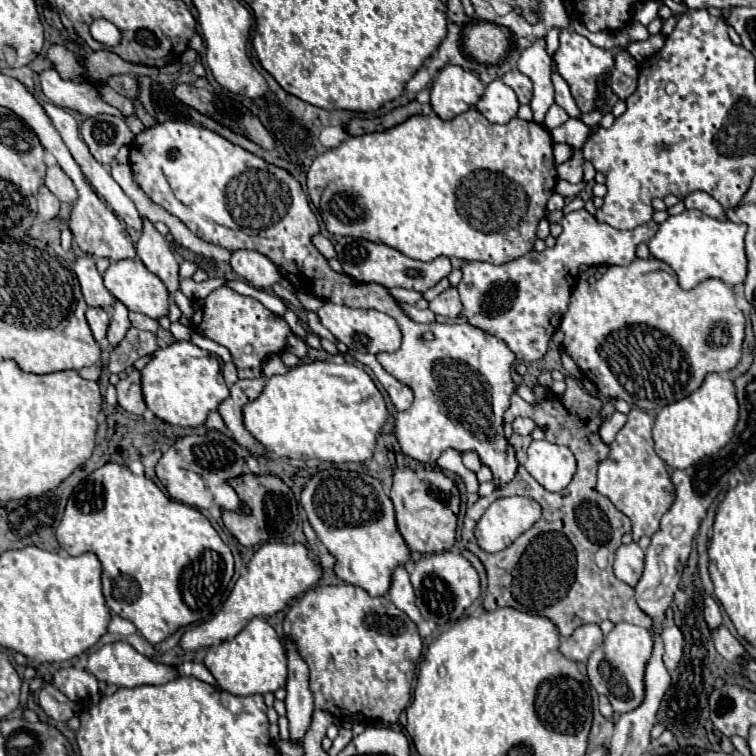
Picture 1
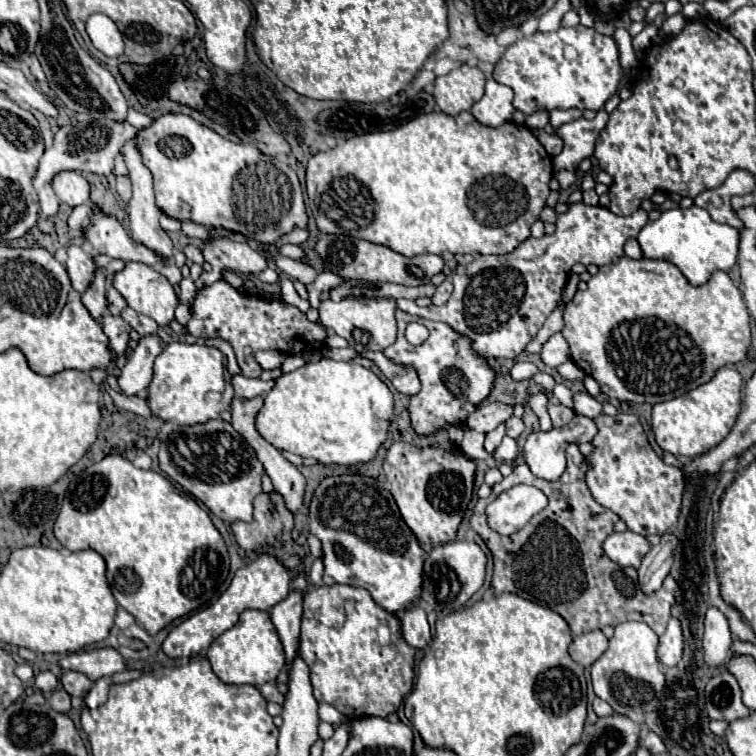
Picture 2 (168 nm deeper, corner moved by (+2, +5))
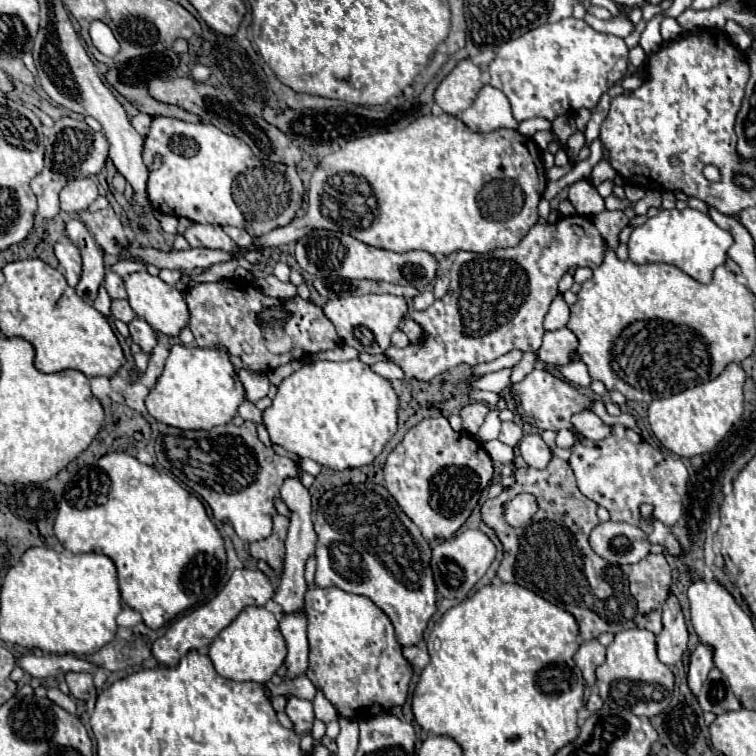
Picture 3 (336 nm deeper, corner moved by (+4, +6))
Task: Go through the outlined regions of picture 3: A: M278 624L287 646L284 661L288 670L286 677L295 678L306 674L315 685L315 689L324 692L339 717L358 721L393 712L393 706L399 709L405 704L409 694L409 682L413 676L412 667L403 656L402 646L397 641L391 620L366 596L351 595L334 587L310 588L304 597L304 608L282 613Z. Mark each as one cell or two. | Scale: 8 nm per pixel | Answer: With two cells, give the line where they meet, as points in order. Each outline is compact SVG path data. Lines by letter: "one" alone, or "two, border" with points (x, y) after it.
A: two, border (304, 608), (307, 621), (308, 666), (305, 670), (306, 673)

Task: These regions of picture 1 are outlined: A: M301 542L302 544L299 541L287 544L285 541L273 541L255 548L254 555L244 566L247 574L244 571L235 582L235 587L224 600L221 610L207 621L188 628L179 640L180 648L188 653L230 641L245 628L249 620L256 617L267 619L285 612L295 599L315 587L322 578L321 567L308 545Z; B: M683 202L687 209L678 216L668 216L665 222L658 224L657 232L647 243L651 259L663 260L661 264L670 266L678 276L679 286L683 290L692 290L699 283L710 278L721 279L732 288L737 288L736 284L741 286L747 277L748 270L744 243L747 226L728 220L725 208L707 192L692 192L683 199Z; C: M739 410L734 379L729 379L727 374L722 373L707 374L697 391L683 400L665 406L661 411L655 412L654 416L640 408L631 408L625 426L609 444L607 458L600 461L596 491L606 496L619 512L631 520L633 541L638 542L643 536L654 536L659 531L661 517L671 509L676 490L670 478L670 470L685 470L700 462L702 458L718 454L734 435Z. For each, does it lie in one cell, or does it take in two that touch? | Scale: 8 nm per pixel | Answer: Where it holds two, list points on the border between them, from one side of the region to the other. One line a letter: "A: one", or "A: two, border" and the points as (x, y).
A: one
B: two, border (687, 209), (698, 209), (717, 219), (727, 220)
C: two, border (654, 416), (651, 429), (653, 449), (669, 470)

